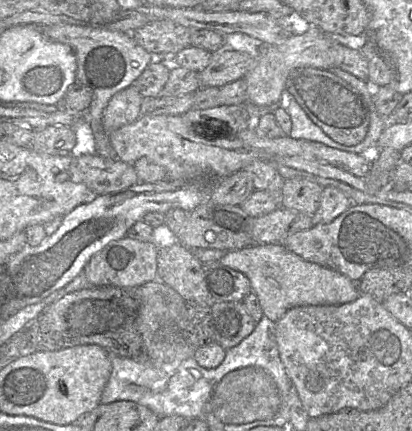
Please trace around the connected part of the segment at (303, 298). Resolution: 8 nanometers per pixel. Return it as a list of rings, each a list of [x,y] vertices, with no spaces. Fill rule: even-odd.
[[[284,244],[252,245],[227,252],[220,262],[247,276],[265,317],[276,323],[291,308],[303,305],[341,305],[355,301],[360,292],[345,275],[307,262]]]

